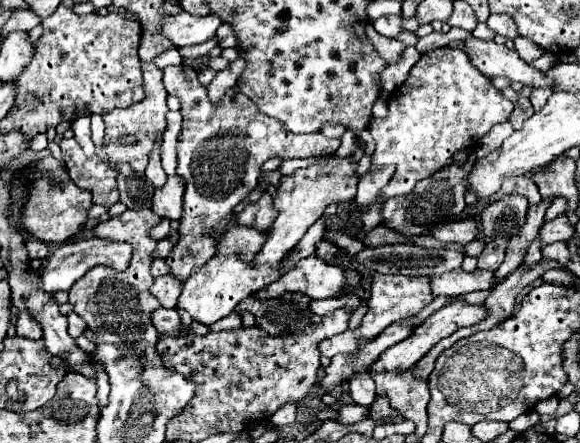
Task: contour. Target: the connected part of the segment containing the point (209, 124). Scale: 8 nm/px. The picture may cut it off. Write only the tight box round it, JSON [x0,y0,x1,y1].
[163,65,341,283]

